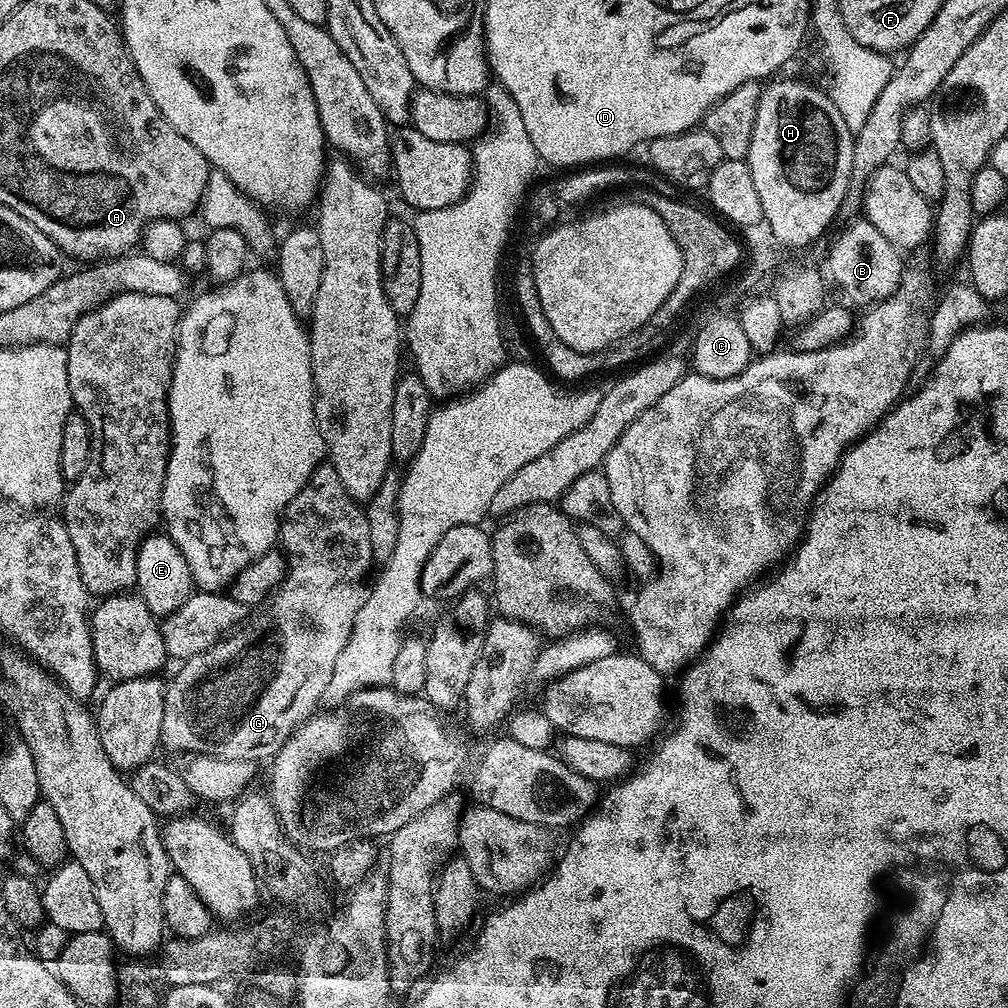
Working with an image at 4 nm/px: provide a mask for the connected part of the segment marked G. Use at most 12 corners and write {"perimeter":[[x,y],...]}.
{"perimeter":[[331,462],[280,520],[288,572],[183,661],[161,745],[275,756],[317,711],[374,568]]}

